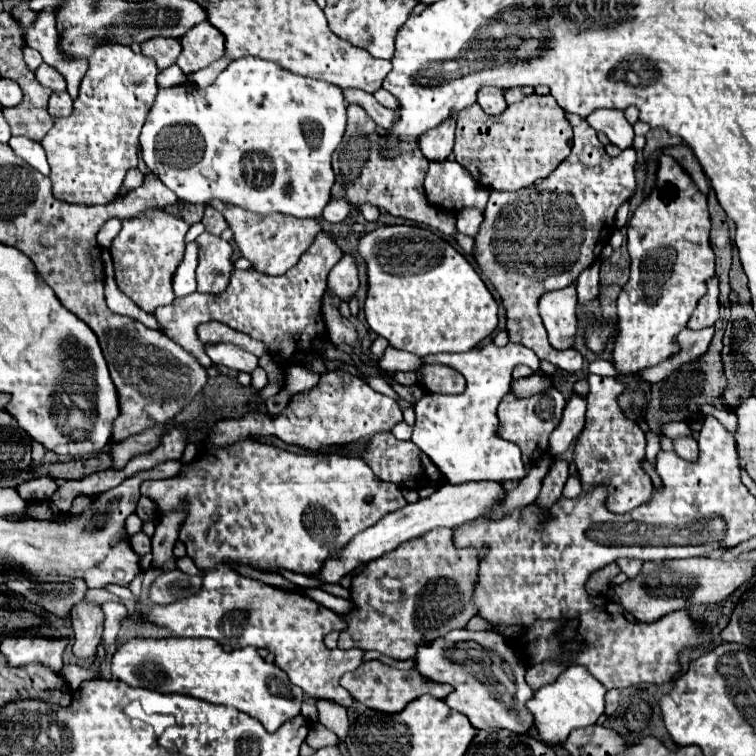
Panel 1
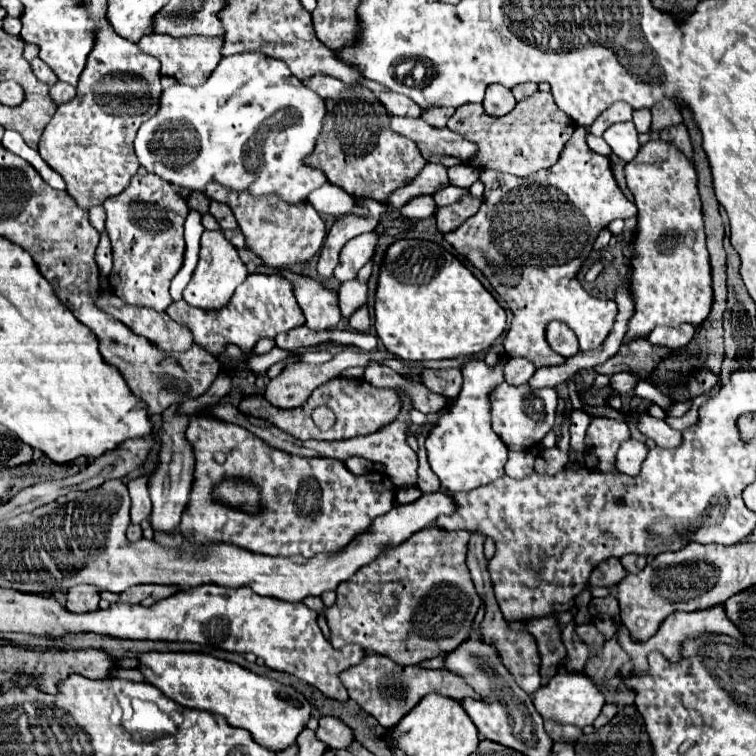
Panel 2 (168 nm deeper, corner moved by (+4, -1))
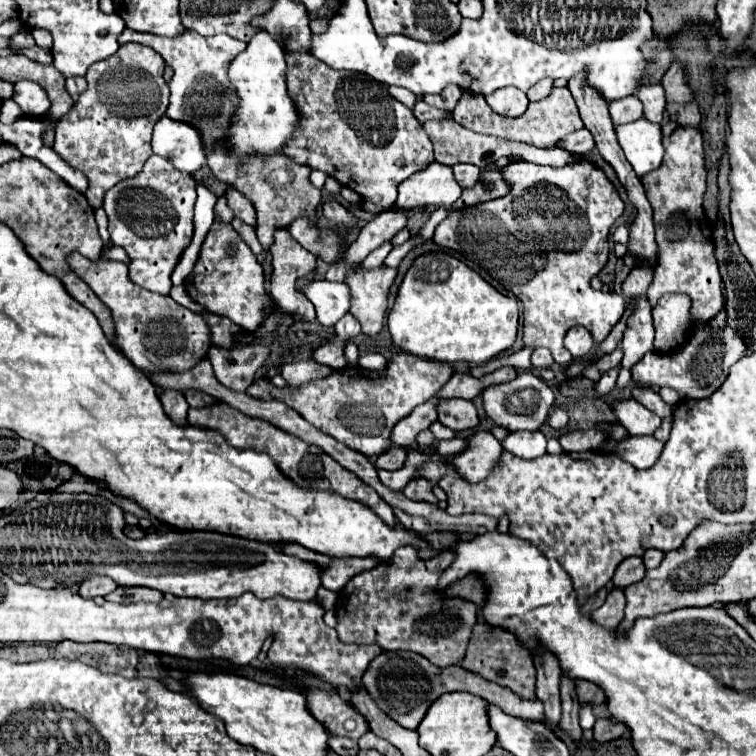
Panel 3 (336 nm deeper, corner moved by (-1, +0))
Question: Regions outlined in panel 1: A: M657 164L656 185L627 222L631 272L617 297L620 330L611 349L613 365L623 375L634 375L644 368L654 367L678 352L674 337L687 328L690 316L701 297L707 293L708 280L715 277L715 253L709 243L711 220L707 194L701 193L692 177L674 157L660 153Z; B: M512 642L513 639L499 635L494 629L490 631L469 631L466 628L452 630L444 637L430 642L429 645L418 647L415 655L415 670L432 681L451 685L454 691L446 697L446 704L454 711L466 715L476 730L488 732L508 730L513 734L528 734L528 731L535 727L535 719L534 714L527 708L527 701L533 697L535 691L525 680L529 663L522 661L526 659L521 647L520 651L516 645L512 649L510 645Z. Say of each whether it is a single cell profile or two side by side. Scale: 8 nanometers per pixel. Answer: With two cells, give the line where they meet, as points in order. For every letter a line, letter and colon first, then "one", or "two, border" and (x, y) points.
A: one
B: one

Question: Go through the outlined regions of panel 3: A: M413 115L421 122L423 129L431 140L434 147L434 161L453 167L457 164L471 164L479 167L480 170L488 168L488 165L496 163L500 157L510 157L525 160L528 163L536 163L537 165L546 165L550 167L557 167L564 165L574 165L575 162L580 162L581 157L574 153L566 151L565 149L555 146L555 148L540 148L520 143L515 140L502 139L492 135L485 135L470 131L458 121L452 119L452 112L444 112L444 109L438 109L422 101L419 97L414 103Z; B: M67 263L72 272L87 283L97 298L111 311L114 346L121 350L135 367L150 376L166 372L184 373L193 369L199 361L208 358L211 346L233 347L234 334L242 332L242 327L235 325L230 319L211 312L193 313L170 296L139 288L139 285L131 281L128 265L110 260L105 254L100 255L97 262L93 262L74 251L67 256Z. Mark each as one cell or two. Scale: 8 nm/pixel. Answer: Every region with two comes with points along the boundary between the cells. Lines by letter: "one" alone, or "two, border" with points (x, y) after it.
A: two, border (451, 118), (429, 119), (422, 123)
B: two, border (202, 314), (210, 329), (212, 345)

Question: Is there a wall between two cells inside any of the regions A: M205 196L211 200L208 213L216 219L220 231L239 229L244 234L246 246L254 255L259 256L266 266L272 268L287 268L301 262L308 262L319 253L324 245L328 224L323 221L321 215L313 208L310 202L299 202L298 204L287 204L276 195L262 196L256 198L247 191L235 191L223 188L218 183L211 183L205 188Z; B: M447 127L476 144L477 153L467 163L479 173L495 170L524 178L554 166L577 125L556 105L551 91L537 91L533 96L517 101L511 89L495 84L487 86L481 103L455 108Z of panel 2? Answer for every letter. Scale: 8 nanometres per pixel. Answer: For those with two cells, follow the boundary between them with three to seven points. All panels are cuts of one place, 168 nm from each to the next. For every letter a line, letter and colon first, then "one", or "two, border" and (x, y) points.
A: two, border (211, 201), (221, 201), (231, 210), (237, 228)
B: two, border (517, 101), (508, 113), (498, 116), (487, 113), (481, 103)

